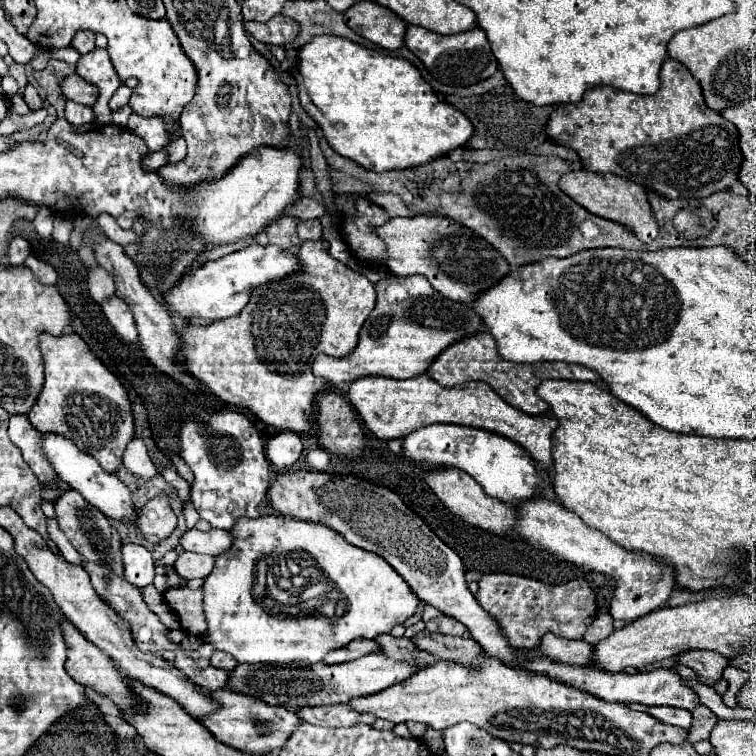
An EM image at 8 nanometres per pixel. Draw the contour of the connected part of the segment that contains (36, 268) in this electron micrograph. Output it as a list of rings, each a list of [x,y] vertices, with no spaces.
[[[29,256],[25,264],[33,270],[35,278],[41,280],[41,284],[49,284],[49,286],[55,286],[55,284],[57,284],[57,272],[55,272],[49,264],[37,260],[35,256]]]

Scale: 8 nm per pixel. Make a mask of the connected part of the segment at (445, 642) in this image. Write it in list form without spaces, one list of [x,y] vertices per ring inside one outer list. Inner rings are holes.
[[[421,630],[411,640],[417,646],[417,650],[425,650],[425,652],[433,654],[437,660],[453,660],[453,662],[475,664],[479,654],[481,654],[481,646],[473,638],[467,638],[467,636],[425,634]]]

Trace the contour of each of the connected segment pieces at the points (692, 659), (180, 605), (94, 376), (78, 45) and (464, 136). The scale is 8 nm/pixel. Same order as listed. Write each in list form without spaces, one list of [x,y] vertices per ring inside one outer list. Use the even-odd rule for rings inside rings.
[[[689,650],[683,652],[679,656],[673,656],[675,662],[681,662],[685,666],[691,666],[701,678],[703,683],[714,687],[718,680],[722,677],[725,666],[729,664],[729,660],[717,652],[709,652],[709,650]]]
[[[187,586],[169,588],[165,592],[165,600],[179,616],[179,624],[183,632],[201,636],[207,630],[205,616],[203,616],[203,592],[201,590],[191,590]]]
[[[49,332],[39,334],[39,346],[45,360],[45,384],[37,402],[29,410],[29,420],[39,432],[59,432],[73,438],[83,452],[89,452],[107,470],[115,472],[121,466],[121,456],[125,446],[133,438],[133,414],[125,388],[121,382],[97,360],[97,356],[87,348],[87,344],[77,334],[53,336]]]
[[[89,30],[77,32],[77,34],[73,36],[73,40],[71,40],[71,46],[73,46],[79,54],[85,54],[85,52],[89,52],[89,50],[95,48],[95,34],[89,32]]]
[[[321,36],[305,44],[299,52],[299,74],[295,78],[301,106],[321,126],[329,146],[371,172],[389,172],[395,168],[427,164],[459,146],[465,146],[475,134],[471,120],[461,110],[441,102],[431,84],[421,78],[419,70],[409,60],[381,54],[347,38]]]

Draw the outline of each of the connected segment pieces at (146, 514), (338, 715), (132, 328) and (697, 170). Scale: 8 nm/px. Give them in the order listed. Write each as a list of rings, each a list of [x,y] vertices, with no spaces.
[[[167,492],[157,494],[143,508],[137,510],[135,526],[137,526],[139,534],[147,542],[153,542],[153,544],[161,542],[163,538],[167,538],[175,530],[177,516],[169,504]]]
[[[335,704],[335,706],[307,706],[297,712],[297,716],[309,724],[317,726],[353,726],[359,722],[371,725],[377,718],[373,714],[357,714],[349,710],[349,706]]]
[[[113,296],[109,302],[105,302],[103,312],[105,312],[107,320],[111,322],[111,326],[117,330],[117,334],[121,334],[121,338],[125,338],[129,342],[137,342],[139,334],[137,334],[135,318],[121,298]]]
[[[667,58],[661,66],[661,88],[657,94],[639,96],[609,86],[597,86],[589,90],[579,104],[563,104],[555,108],[547,124],[547,134],[557,144],[573,148],[581,156],[585,170],[599,174],[613,172],[651,188],[669,200],[707,198],[715,192],[731,190],[741,182],[739,170],[743,164],[743,152],[737,126],[705,104],[703,90],[695,76],[673,58]]]

